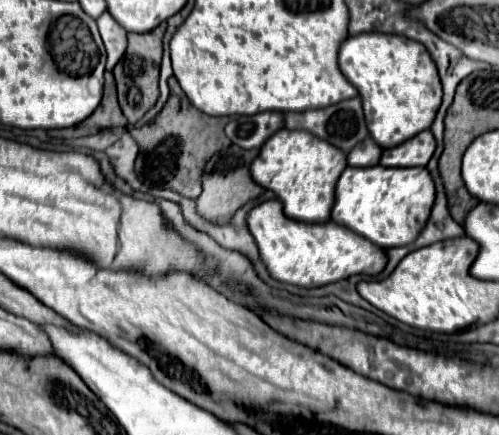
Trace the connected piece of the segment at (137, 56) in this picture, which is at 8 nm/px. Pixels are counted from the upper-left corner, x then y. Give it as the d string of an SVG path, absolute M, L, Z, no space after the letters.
M162 22L158 28L146 34L128 34L128 50L120 58L120 62L114 66L114 78L118 88L118 102L128 118L128 124L136 124L158 100L158 72L160 72L160 60L162 60L162 36L166 32L166 22Z

